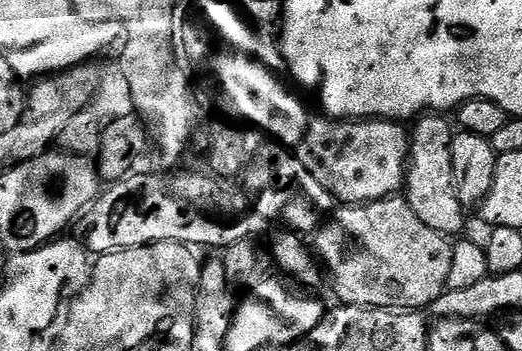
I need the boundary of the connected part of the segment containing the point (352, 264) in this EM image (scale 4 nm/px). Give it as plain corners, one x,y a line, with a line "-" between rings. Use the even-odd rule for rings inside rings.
404,195
338,207
318,227
315,239
316,255
328,279
333,279
341,304
425,310
449,287
447,274
453,253
450,237
427,226

